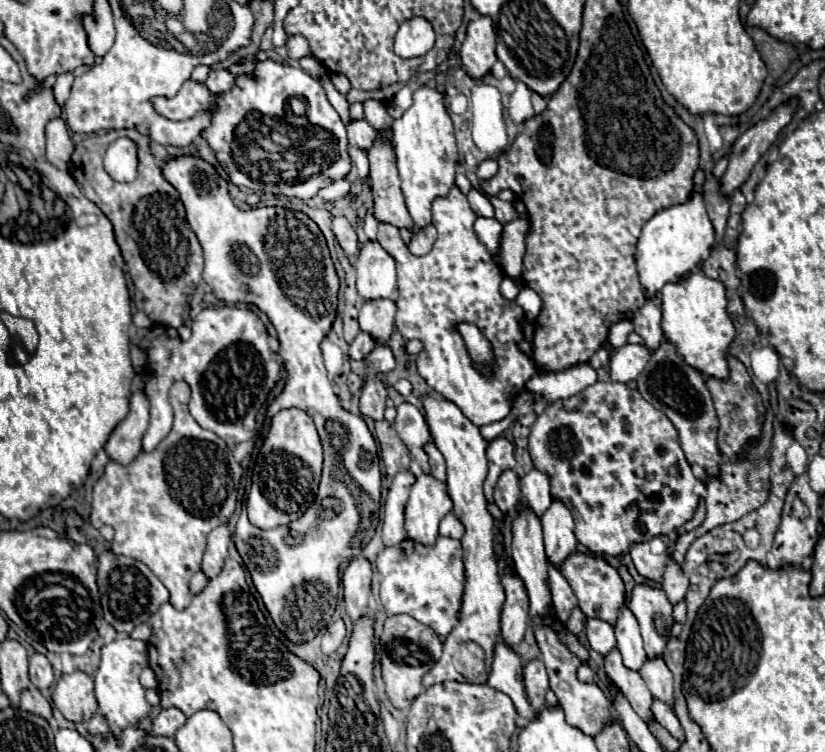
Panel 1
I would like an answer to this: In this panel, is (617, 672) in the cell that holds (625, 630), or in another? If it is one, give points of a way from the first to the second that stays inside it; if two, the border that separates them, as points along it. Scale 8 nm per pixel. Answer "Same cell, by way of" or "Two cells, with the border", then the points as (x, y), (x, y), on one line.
Two cells, with the border (617, 649), (620, 651), (621, 657), (623, 658), (624, 666), (626, 666), (626, 668), (629, 668), (631, 671), (640, 673)

